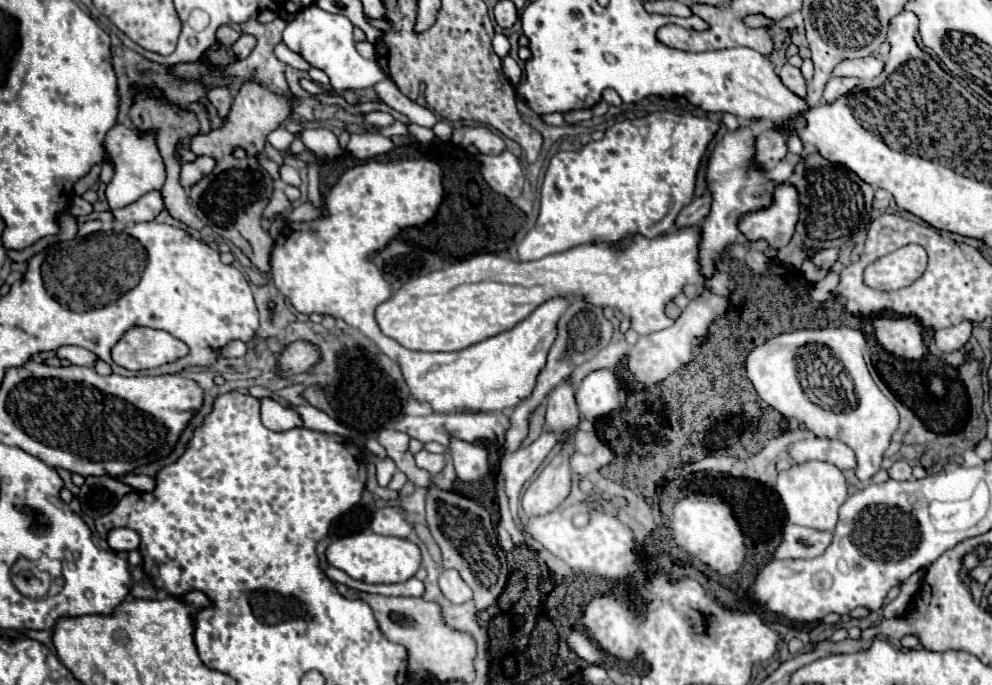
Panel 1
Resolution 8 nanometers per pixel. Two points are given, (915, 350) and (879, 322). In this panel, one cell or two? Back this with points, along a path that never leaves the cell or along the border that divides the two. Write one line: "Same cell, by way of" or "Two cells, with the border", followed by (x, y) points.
Same cell, by way of (910, 339)

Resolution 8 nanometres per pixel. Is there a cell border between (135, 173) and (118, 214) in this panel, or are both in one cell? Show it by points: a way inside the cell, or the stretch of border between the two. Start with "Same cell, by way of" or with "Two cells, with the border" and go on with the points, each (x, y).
Two cells, with the border (112, 210), (125, 208), (127, 205), (135, 203), (145, 193), (160, 190)

